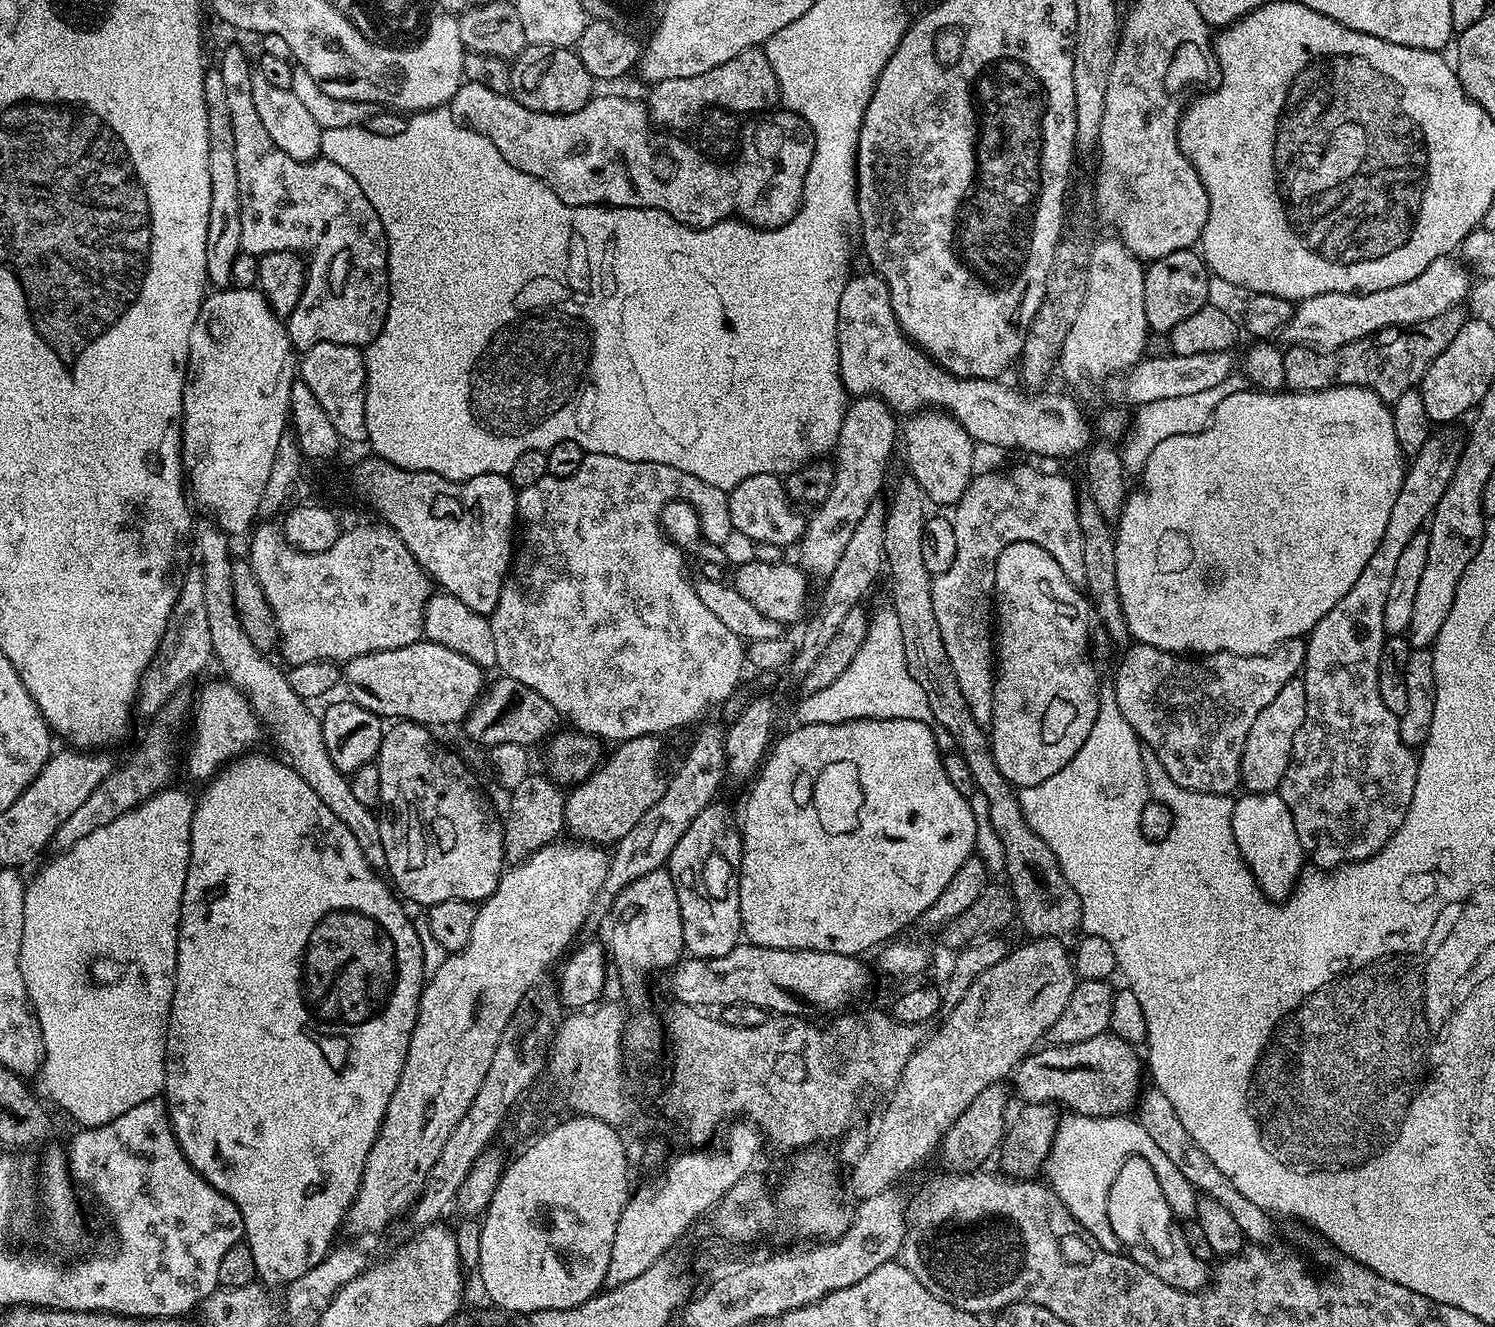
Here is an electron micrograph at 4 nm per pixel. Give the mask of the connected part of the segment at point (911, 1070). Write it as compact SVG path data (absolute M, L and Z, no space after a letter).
M1037 937L1027 942L1017 949L1011 949L1001 962L996 962L976 976L958 1006L947 1011L944 1022L910 1056L909 1062L903 1067L902 1078L893 1088L875 1130L869 1135L866 1151L851 1167L852 1174L846 1182L846 1190L854 1198L853 1201L859 1202L887 1191L895 1185L895 1180L931 1153L933 1155L949 1127L965 1112L970 1102L986 1086L1007 1079L1016 1065L1037 1047L1036 1042L1042 1040L1050 1026L1058 1020L1076 985L1073 959L1069 949L1067 952L1064 948L1063 941Z

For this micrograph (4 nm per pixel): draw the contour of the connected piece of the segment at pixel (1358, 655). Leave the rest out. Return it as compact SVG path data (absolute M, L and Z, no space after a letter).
M1431 438L1426 441L1418 452L1411 457L1407 465L1402 490L1398 490L1398 498L1390 510L1390 522L1386 522L1386 531L1382 533L1382 542L1378 542L1378 550L1374 550L1370 562L1366 562L1362 574L1358 574L1358 579L1354 581L1354 586L1350 586L1350 591L1314 630L1309 632L1306 637L1308 649L1302 669L1302 679L1306 686L1306 718L1302 718L1302 726L1298 726L1298 734L1294 734L1294 750L1290 754L1290 766L1286 766L1286 774L1282 778L1278 789L1282 802L1290 806L1290 814L1294 818L1294 830L1298 830L1298 842L1302 842L1304 855L1315 867L1325 870L1340 868L1343 864L1353 864L1359 860L1370 858L1378 854L1390 842L1390 838L1400 829L1402 822L1408 813L1410 798L1414 798L1414 782L1418 778L1418 756L1409 745L1402 742L1400 733L1400 718L1393 714L1388 706L1382 702L1382 696L1378 690L1378 666L1380 665L1380 651L1386 639L1384 631L1384 611L1386 610L1386 594L1390 591L1390 585L1394 578L1394 569L1398 563L1398 557L1402 555L1402 550L1414 538L1414 534L1421 531L1431 521L1432 512L1442 502L1442 494L1446 494L1446 486L1450 486L1450 478L1454 478L1454 466L1458 455L1457 445L1447 444L1444 440Z

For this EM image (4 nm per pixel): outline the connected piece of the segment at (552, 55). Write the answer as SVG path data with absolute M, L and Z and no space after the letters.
M528 44L511 61L511 95L522 106L535 112L573 112L594 95L592 75L582 66L579 56L572 48L547 48Z

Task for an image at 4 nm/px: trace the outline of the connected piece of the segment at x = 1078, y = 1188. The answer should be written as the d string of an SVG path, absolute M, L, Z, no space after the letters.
M1068 1114L1068 1117L1063 1117L1056 1137L1053 1138L1052 1149L1049 1150L1042 1172L1043 1175L1048 1175L1048 1187L1060 1195L1066 1210L1070 1210L1073 1218L1080 1221L1084 1228L1092 1229L1099 1244L1107 1245L1110 1240L1104 1227L1108 1223L1107 1200L1111 1184L1117 1178L1119 1168L1132 1156L1141 1156L1154 1162L1156 1171L1162 1174L1173 1217L1192 1218L1196 1215L1197 1190L1190 1182L1186 1182L1186 1178L1182 1178L1182 1170L1178 1170L1178 1166L1174 1166L1174 1162L1170 1162L1170 1158L1162 1154L1161 1148L1150 1139L1150 1134L1146 1134L1139 1120Z

